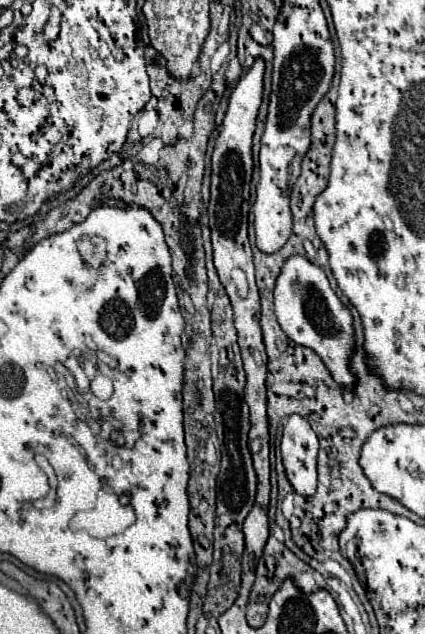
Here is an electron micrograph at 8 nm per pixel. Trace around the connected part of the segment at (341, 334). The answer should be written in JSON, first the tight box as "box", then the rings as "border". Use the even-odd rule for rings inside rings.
{"box":[274,255,356,389],"border":[[[292,255],[284,261],[274,288],[274,312],[282,331],[294,343],[316,351],[338,385],[344,385],[344,389],[352,389],[352,385],[356,385],[356,375],[348,369],[348,361],[354,353],[352,315],[330,289],[330,283],[318,265],[300,255]],[[294,281],[298,281],[298,289],[292,289]]]}

